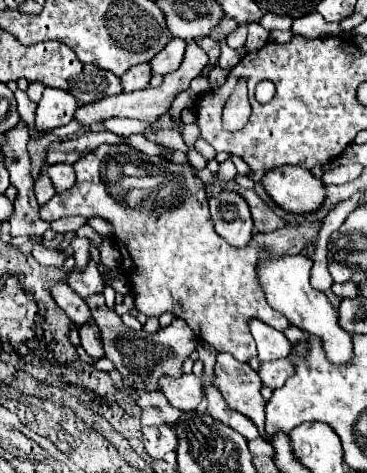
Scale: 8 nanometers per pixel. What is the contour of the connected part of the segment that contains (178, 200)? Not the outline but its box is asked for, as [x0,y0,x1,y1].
[39,145,321,363]

